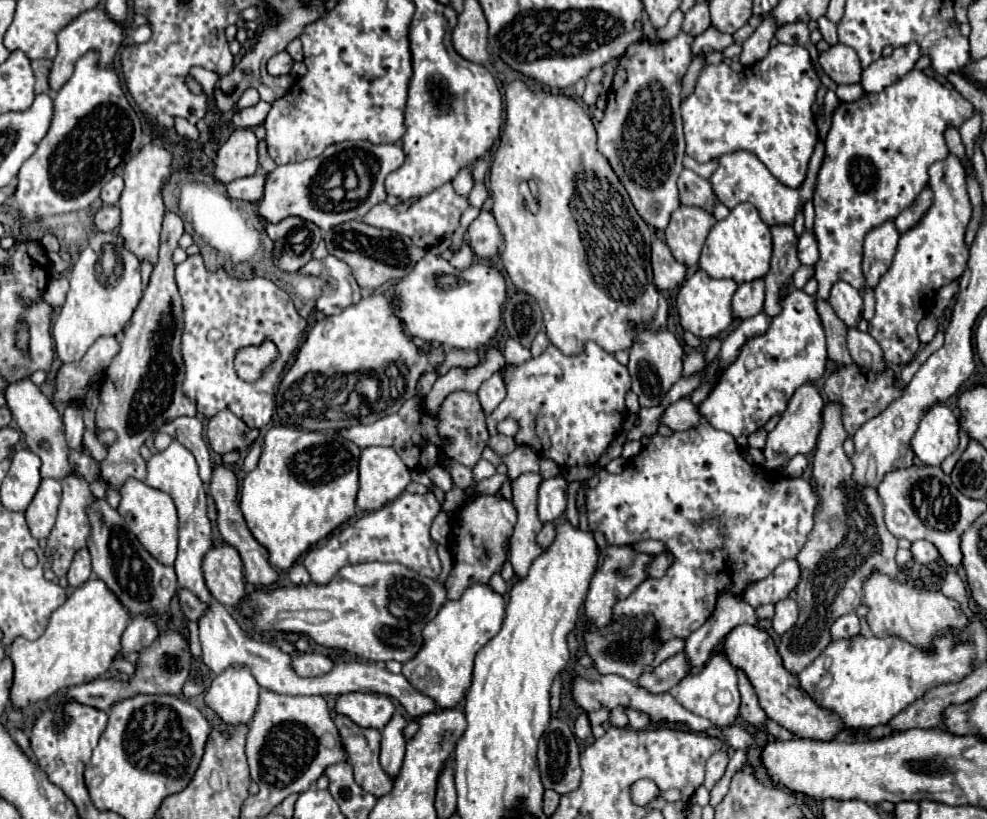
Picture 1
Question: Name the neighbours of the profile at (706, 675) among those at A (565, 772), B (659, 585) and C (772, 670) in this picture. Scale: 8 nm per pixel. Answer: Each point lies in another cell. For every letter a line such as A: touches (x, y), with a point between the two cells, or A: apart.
A: apart
B: apart
C: touches (728, 658)

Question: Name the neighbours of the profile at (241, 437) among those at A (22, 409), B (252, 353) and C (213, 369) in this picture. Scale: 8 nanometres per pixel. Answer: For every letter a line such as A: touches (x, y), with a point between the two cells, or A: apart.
A: apart
B: apart
C: touches (235, 416)

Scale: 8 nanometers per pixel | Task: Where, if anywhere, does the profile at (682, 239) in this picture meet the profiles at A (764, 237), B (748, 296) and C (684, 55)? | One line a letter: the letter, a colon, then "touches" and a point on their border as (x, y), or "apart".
A: touches (704, 242)
B: apart
C: touches (670, 218)

